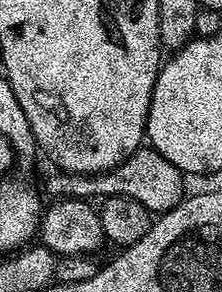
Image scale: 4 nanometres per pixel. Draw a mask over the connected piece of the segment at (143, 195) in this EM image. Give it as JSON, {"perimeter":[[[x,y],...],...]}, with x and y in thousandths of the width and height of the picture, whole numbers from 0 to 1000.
{"perimeter":[[[631,503],[599,517],[554,555],[477,592],[293,592],[279,586],[230,586],[198,613],[185,647],[198,664],[216,661],[216,678],[279,682],[324,675],[351,688],[410,688],[414,682],[459,682],[473,675],[577,675],[635,709],[653,709],[685,736],[730,736],[802,702],[833,671],[824,651],[829,592],[743,531],[725,531],[703,510],[676,503]]]}

